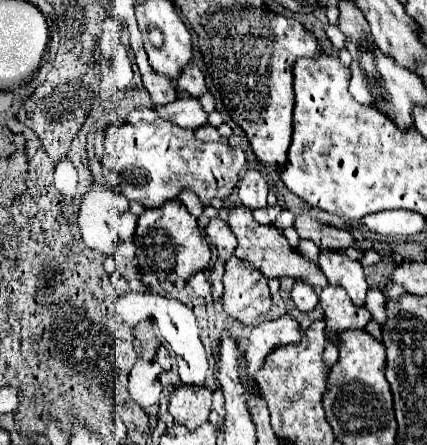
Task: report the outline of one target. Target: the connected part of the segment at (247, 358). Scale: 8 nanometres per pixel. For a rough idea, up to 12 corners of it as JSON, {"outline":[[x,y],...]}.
{"outline":[[289,316],[253,328],[243,352],[243,370],[255,396],[255,376],[275,348],[301,340]]}

